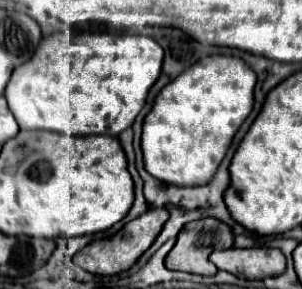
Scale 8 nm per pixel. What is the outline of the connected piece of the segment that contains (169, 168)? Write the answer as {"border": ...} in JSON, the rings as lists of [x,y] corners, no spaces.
{"border":[[[207,56],[169,82],[143,122],[145,170],[173,186],[205,186],[253,108],[255,72],[233,56]]]}

